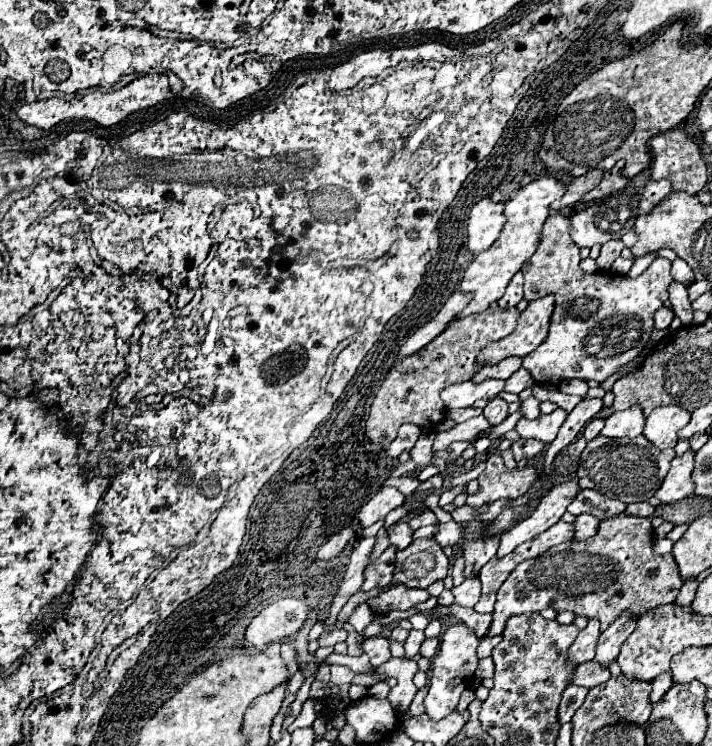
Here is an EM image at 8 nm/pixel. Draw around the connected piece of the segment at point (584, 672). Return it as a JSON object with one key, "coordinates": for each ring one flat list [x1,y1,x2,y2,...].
{"coordinates":[[589,661,589,663,577,667,573,685,583,685,583,687,591,689,593,685,599,685,599,683,606,682,609,677,611,677,611,673,609,673,607,667,599,665,597,661]]}

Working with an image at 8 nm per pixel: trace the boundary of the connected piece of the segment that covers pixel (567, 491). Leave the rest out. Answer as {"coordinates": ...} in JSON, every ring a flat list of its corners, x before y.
{"coordinates":[[571,479,567,483,555,485,551,491,545,493,545,497,539,501,535,511,519,521,515,527,511,527,507,533,501,535,501,545,497,551,497,557,509,555,517,545,533,539,535,535,547,531,551,525,555,525,561,515,567,511,567,505,575,499,575,493,579,493,579,481]]}

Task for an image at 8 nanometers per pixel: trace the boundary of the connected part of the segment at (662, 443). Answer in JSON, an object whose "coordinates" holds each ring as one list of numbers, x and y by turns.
{"coordinates":[[667,405,653,409,653,413,647,417,643,435,659,449,675,447,679,437,677,431,689,423,691,413,687,409,679,409,679,405]]}

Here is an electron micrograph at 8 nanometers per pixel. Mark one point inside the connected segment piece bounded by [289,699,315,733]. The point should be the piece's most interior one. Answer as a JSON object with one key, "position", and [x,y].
{"position":[307,716]}

